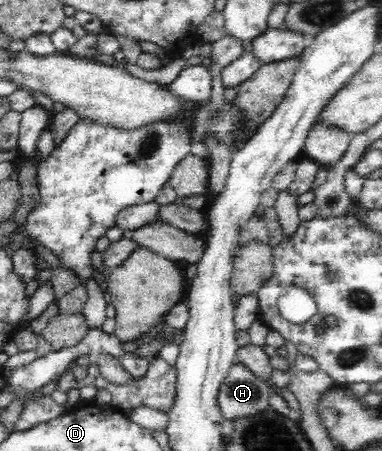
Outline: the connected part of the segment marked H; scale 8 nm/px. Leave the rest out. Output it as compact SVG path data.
M238 361L230 367L229 375L218 391L222 414L231 420L251 416L265 410L269 403L269 388L250 369Z

